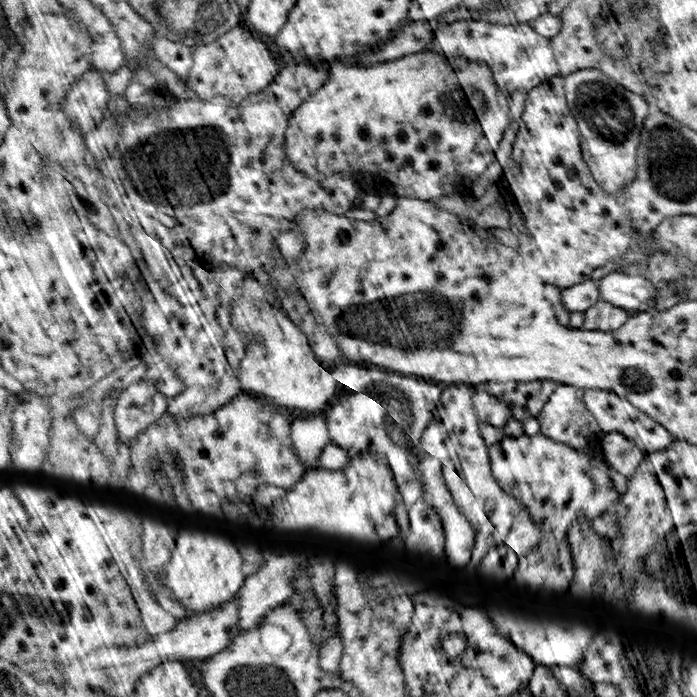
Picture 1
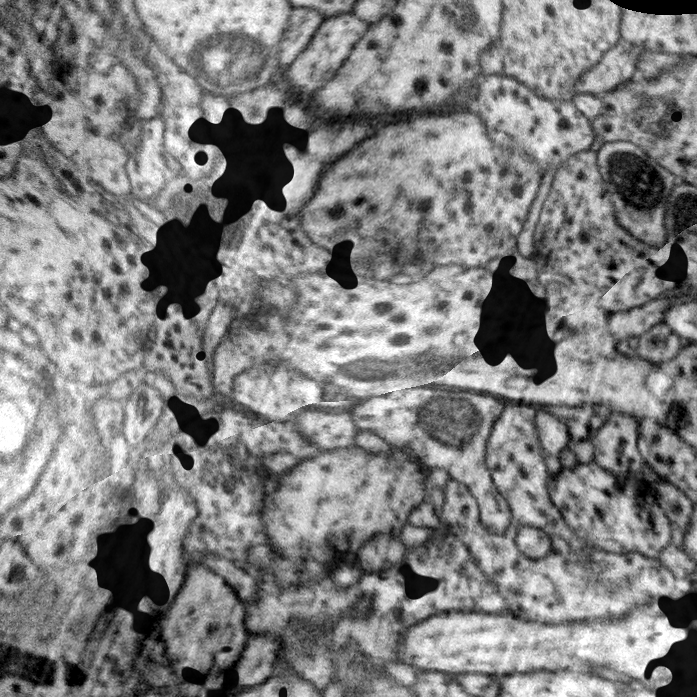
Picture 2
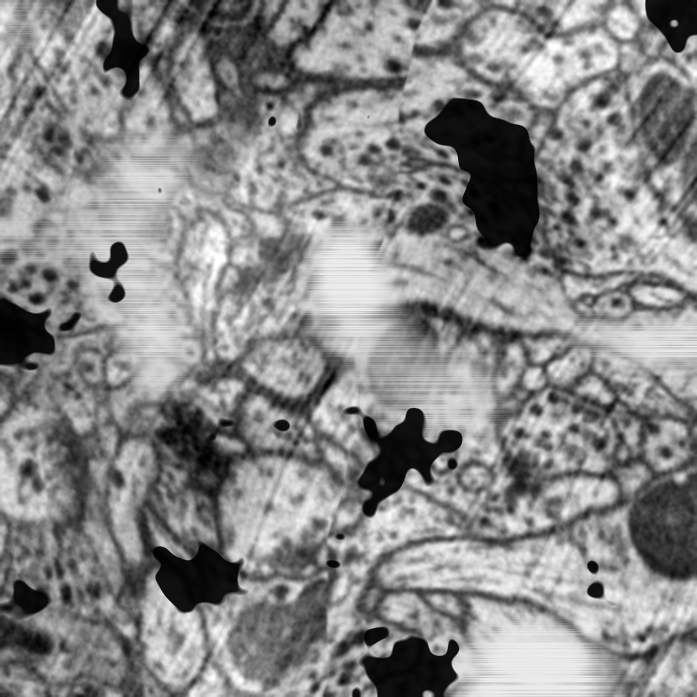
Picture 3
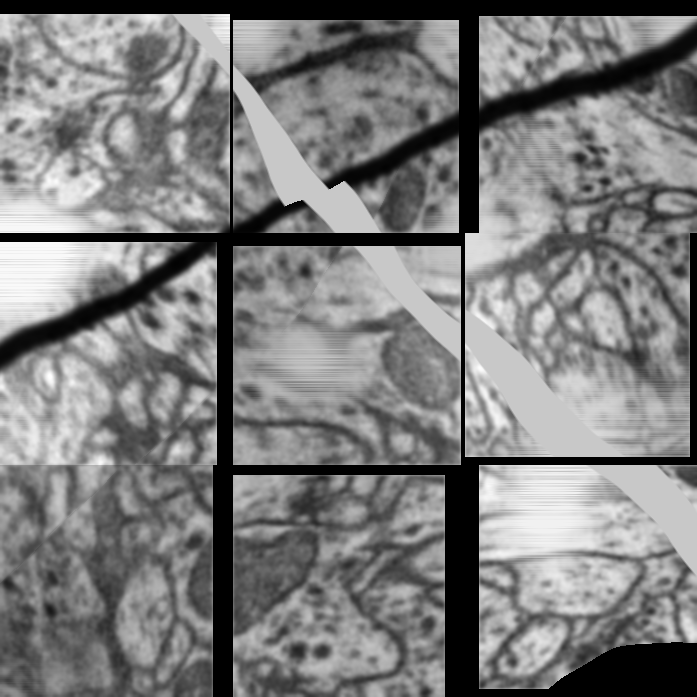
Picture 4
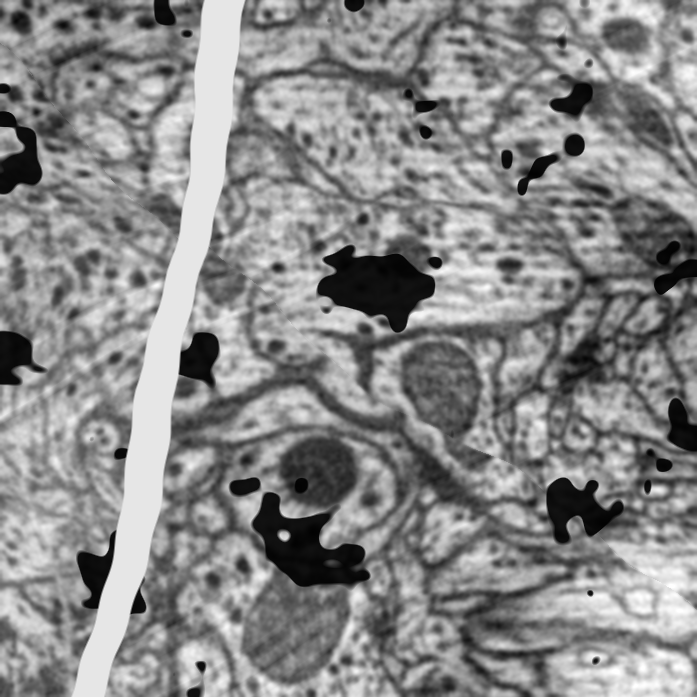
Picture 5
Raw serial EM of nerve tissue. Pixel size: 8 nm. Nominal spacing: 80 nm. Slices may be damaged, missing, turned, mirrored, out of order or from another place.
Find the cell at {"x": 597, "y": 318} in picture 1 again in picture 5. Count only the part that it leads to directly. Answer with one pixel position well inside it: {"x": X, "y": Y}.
{"x": 651, "y": 316}

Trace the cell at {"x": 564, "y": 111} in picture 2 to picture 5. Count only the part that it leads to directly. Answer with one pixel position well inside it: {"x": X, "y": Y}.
{"x": 463, "y": 71}

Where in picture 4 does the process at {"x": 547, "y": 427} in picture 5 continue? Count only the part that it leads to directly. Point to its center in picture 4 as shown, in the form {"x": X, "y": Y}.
{"x": 545, "y": 318}

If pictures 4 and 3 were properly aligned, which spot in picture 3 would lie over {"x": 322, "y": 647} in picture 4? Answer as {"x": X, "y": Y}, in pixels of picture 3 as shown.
{"x": 351, "y": 660}

